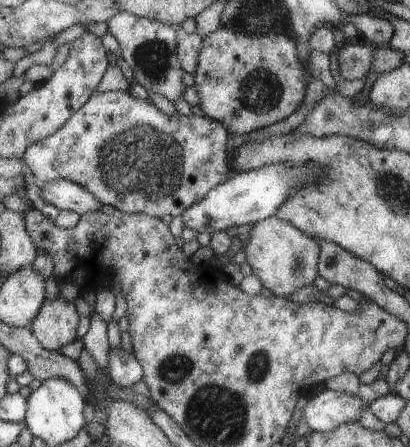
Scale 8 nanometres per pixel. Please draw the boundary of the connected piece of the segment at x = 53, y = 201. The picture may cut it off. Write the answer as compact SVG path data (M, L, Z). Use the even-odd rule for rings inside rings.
M50 180L39 186L42 199L61 210L68 209L82 215L99 210L103 205L95 195L68 180Z

